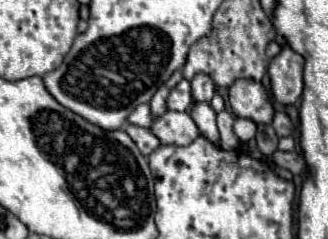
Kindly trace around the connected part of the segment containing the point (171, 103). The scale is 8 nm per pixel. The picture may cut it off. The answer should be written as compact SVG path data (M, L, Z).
M180 80L170 96L168 96L168 110L178 110L178 112L184 112L188 110L192 104L192 94L190 94L190 82L188 80Z

